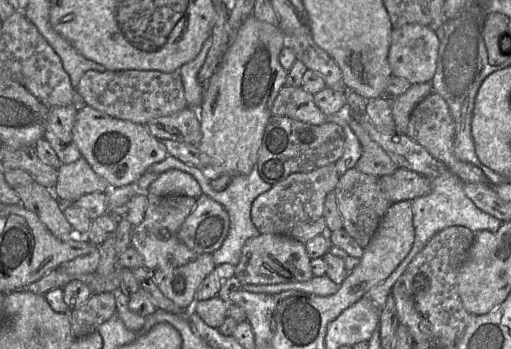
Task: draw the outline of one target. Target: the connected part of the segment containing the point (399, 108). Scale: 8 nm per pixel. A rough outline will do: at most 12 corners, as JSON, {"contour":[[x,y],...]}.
{"contour":[[432,83],[412,84],[388,97],[397,133],[406,134],[413,109],[432,92]]}

